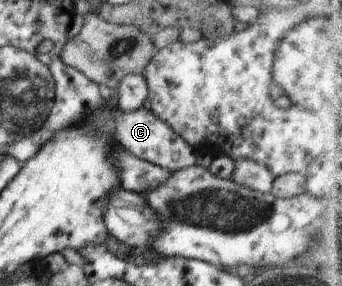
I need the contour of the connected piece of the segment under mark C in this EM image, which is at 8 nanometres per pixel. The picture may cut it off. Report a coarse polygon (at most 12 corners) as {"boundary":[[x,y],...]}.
{"boundary":[[144,107],[121,112],[124,150],[170,173],[198,154]]}

